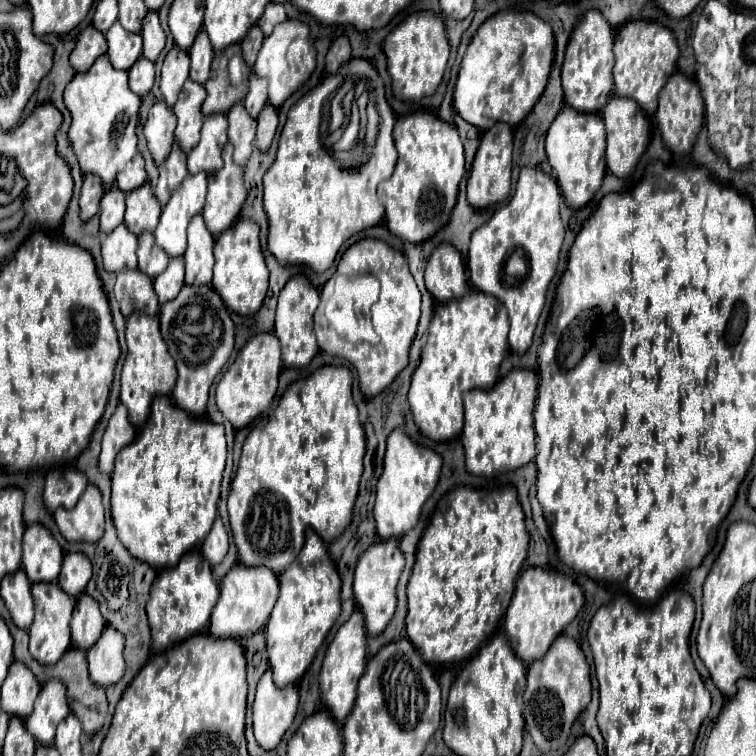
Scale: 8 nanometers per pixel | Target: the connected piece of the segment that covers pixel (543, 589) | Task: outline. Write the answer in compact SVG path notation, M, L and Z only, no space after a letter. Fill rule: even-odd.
M540 566L526 568L516 582L514 596L504 616L504 628L508 632L508 640L514 652L520 656L520 660L532 662L544 656L552 640L560 636L562 630L576 618L582 604L584 604L582 588L572 578Z

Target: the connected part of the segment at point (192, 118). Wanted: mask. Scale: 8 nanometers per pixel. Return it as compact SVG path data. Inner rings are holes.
M186 80L182 86L182 92L178 94L178 102L174 106L174 114L178 118L178 126L176 126L176 140L182 146L182 150L186 152L188 148L192 148L192 144L196 144L196 140L200 138L200 128L202 128L202 104L206 100L206 90L202 84L194 82L194 80Z

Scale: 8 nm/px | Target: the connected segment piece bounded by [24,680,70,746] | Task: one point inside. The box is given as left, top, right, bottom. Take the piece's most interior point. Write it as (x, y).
(51, 706)

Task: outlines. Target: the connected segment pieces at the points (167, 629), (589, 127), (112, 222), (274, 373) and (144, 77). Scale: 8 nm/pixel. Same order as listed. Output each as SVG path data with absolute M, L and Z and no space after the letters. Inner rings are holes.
M198 550L186 552L180 558L178 566L164 570L152 584L146 612L152 628L154 650L158 652L166 650L172 644L178 644L180 640L186 640L188 636L204 632L216 600L218 600L218 584L212 576L212 566L208 564L208 560L204 560L202 552Z
M564 106L558 112L546 136L546 154L550 166L556 172L556 180L562 188L566 204L570 208L586 206L602 186L602 178L606 174L604 150L606 150L606 132L604 122L598 114L578 112L570 106Z
M116 186L108 188L100 200L100 234L106 236L124 222L124 192Z
M272 332L252 336L238 352L236 360L230 364L228 372L224 372L216 386L216 406L236 430L250 424L260 412L264 412L272 404L272 398L278 388L280 368L282 368L280 342Z
M140 56L140 60L136 60L136 64L128 70L128 76L132 92L136 92L138 96L146 96L154 84L154 64Z

